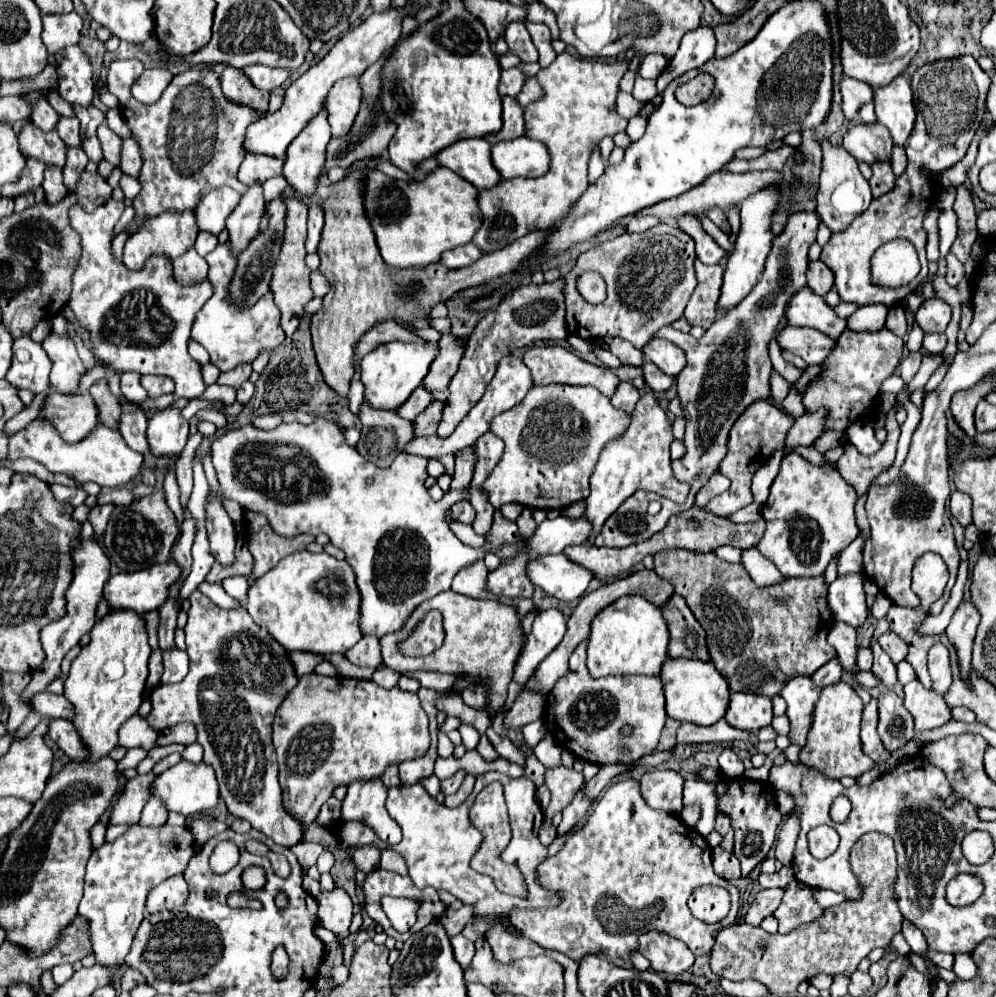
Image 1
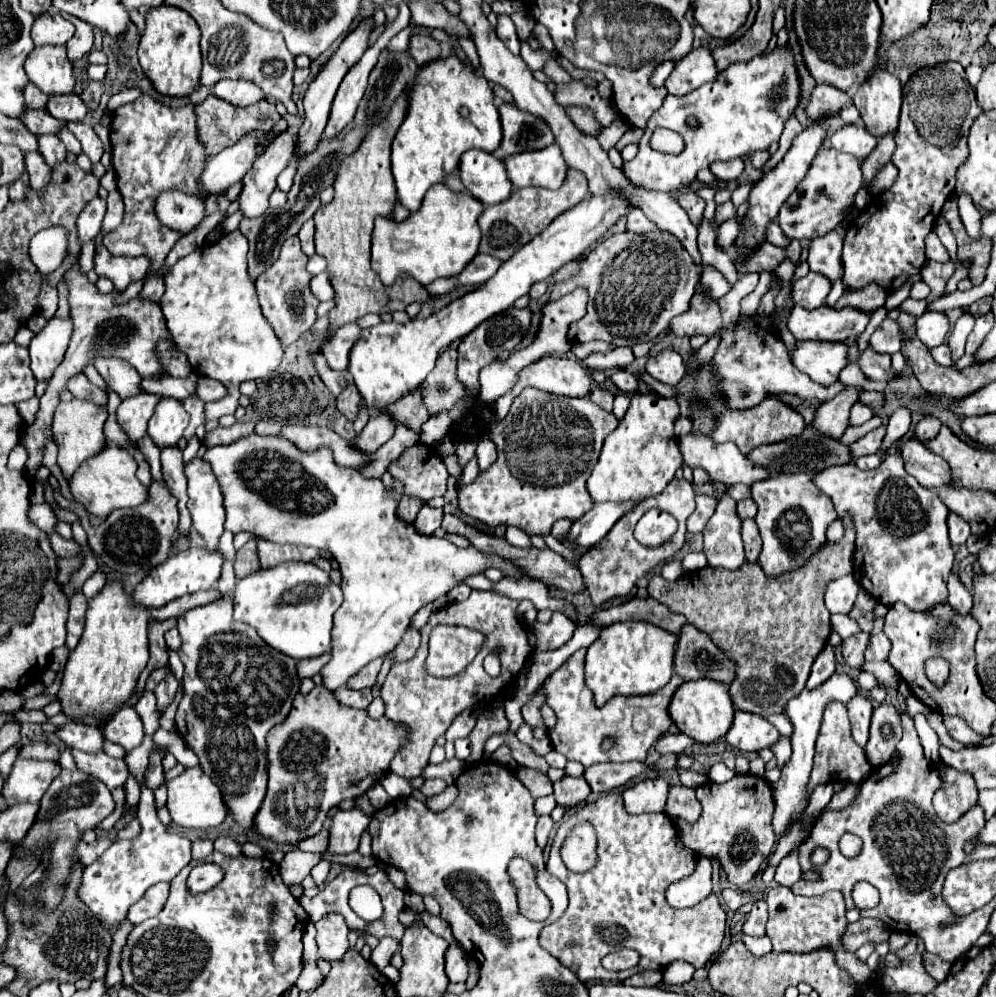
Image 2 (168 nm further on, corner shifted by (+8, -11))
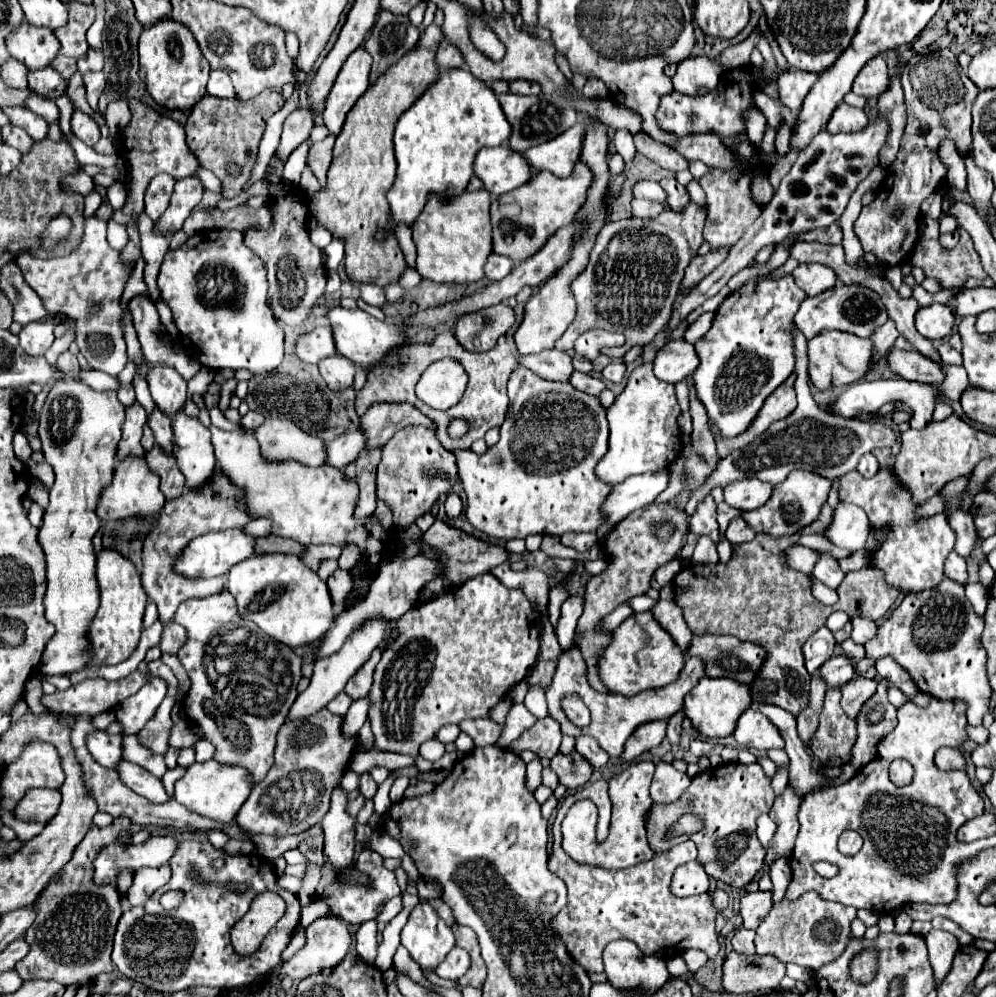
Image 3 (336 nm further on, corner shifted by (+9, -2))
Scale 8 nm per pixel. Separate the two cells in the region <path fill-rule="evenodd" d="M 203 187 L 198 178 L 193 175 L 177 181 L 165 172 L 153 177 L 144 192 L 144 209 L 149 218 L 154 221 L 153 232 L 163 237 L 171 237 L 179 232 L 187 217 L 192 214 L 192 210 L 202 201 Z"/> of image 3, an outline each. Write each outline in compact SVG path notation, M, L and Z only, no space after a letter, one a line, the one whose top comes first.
M161 172L150 180L144 192L144 209L151 220L156 221L165 212L176 180L170 174Z
M193 175L177 180L165 212L154 221L153 232L163 237L179 232L192 210L202 201L203 187Z

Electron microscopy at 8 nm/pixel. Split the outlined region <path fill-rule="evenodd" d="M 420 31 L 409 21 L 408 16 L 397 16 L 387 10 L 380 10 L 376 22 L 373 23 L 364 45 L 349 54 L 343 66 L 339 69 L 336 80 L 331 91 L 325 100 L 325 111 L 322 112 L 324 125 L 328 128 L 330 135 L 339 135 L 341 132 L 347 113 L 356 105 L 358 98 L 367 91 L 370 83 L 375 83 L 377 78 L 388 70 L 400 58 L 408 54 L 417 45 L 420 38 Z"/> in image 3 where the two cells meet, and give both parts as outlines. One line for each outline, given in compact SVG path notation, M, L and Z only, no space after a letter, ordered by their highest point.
M379 11L364 43L365 50L372 57L370 83L375 83L389 66L400 61L417 45L419 33L419 28L409 21L408 16Z
M361 45L349 54L339 69L339 74L325 100L325 111L321 115L330 135L339 135L347 113L367 91L370 86L371 68L371 54Z

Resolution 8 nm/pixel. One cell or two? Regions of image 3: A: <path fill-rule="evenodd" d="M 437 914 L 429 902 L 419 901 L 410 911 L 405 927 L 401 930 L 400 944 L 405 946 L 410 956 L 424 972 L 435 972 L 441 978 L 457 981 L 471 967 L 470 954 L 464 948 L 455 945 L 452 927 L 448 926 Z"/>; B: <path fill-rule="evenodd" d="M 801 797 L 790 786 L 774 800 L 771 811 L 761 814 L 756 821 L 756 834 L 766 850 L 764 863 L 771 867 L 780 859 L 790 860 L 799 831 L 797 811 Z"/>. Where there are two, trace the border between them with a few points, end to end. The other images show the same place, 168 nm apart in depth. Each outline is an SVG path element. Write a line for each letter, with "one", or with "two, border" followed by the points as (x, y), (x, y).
A: two, border (455, 945), (434, 968), (434, 971)
B: two, border (768, 813), (776, 828), (766, 853)

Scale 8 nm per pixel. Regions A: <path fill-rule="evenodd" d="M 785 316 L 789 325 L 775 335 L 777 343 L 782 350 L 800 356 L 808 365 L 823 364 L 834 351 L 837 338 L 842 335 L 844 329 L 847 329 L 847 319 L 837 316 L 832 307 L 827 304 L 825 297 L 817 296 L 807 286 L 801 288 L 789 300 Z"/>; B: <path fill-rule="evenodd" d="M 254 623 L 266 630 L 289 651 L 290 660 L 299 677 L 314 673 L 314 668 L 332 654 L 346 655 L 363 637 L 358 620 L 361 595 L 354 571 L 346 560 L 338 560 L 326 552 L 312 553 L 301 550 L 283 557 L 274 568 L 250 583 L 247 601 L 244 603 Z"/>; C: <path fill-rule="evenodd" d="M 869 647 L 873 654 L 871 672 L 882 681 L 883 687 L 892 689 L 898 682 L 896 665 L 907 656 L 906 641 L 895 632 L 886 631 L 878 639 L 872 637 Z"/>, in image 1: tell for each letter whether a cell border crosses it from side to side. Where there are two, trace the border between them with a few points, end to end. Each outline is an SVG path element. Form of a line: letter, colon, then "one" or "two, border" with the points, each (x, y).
A: two, border (789, 325), (813, 327), (836, 339)
B: two, border (289, 652), (292, 650), (311, 651), (324, 657)
C: two, border (878, 639), (877, 642), (882, 650), (895, 665)

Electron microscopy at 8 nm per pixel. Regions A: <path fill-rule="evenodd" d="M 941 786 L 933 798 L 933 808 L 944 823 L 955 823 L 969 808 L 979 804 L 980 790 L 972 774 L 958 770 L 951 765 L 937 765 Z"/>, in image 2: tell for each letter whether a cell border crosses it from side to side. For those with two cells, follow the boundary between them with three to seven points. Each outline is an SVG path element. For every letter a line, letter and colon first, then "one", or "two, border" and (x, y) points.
A: one

